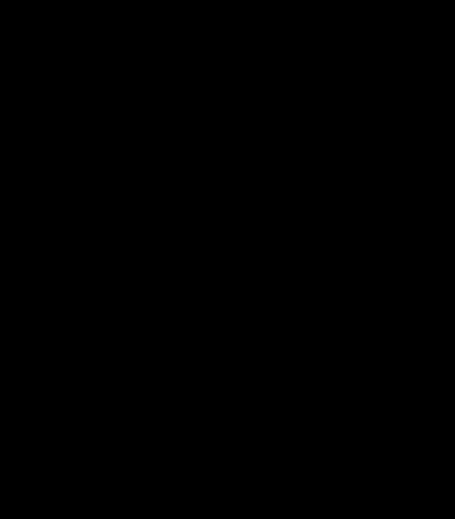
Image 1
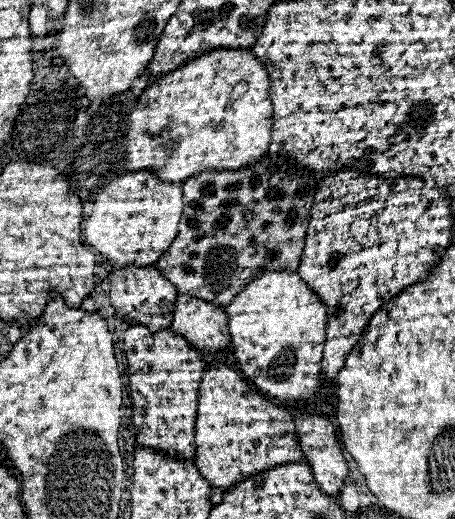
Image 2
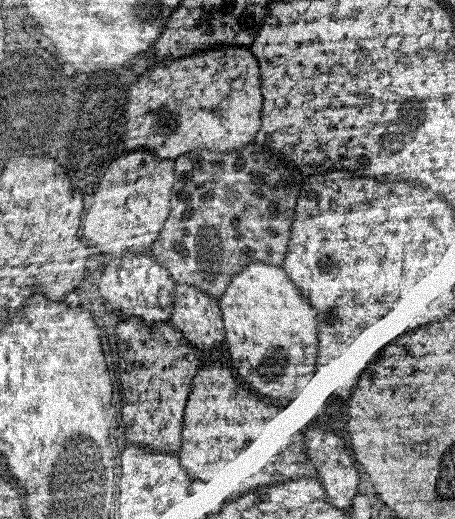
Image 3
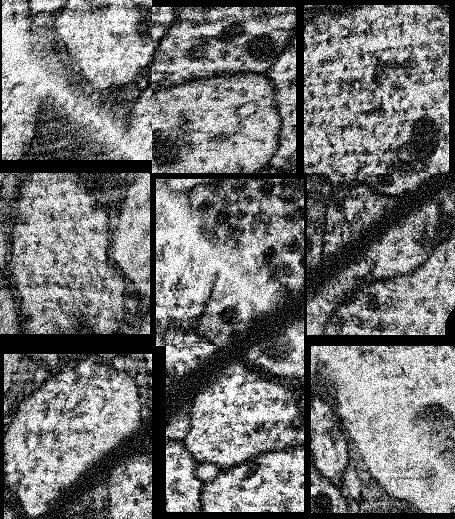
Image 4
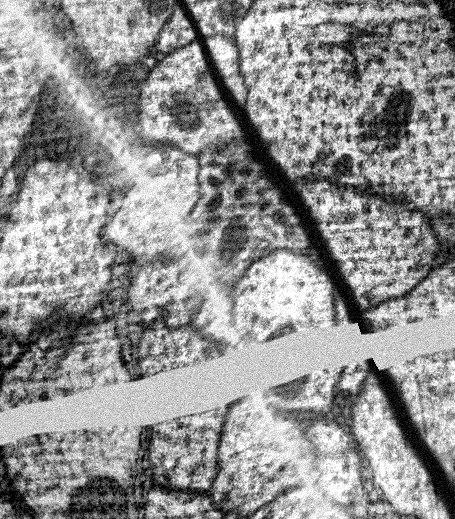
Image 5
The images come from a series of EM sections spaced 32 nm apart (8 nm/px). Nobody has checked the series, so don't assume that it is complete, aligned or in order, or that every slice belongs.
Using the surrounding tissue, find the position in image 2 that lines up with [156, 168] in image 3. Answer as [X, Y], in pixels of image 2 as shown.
[161, 194]

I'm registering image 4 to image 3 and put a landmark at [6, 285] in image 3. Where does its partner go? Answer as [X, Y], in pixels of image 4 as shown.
[54, 303]

